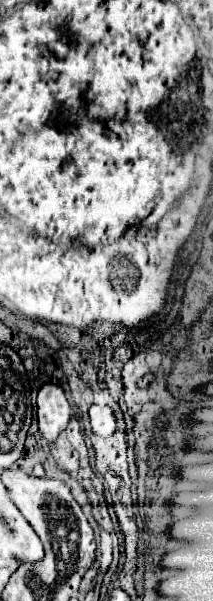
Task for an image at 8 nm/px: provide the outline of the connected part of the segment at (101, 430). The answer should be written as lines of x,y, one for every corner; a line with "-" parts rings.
90,406
90,422
92,422
92,432
98,436
110,436
116,430
116,418
112,414
110,406

